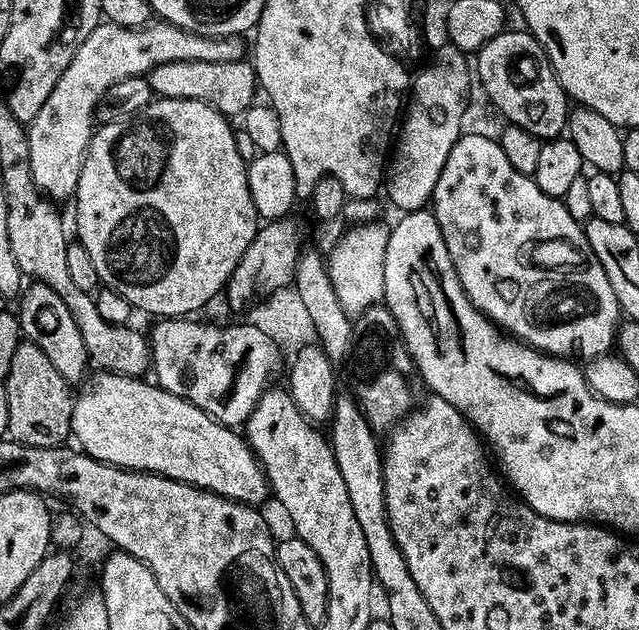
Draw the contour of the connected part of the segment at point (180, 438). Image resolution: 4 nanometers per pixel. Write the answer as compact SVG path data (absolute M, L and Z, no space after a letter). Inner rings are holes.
M102 370L96 374L93 380L90 378L80 388L81 395L79 391L74 398L71 413L72 438L77 438L76 446L86 455L100 463L123 467L126 471L148 471L150 475L162 475L180 483L189 483L237 503L261 505L265 495L267 499L270 490L269 484L265 482L265 472L261 470L261 464L246 443L244 434L232 427L224 427L203 413L203 409L191 405L191 401L157 386L156 382L149 380L148 383L148 378Z

